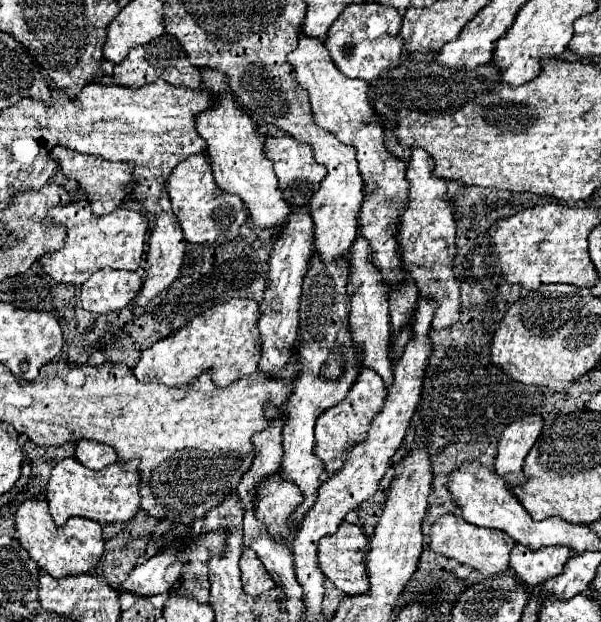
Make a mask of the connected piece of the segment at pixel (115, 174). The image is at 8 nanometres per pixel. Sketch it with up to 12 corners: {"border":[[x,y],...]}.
{"border":[[54,147],[50,159],[78,181],[94,215],[132,191],[130,163]]}

